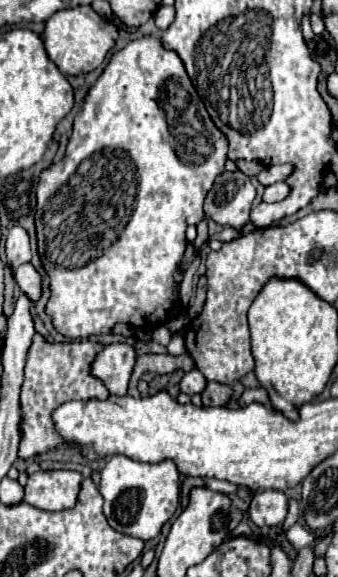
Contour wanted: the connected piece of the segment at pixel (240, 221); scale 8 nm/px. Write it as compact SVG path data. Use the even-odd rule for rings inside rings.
M222 172L216 176L204 200L204 214L222 226L232 226L240 230L250 220L250 208L256 198L256 188L250 178L236 172Z

